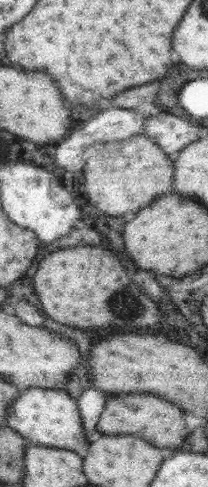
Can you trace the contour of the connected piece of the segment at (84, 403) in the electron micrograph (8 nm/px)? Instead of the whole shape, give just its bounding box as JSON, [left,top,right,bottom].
[76,388,111,443]

